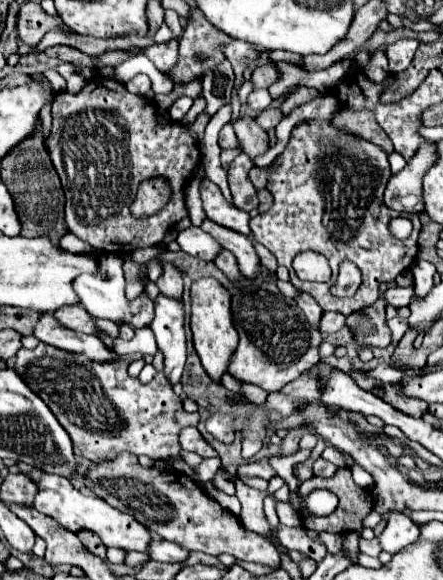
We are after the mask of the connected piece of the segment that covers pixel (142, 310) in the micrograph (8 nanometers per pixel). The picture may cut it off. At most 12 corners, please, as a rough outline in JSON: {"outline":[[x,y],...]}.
{"outline":[[104,253],[98,275],[80,275],[74,291],[98,319],[150,327],[148,293],[128,301],[124,256]]}

